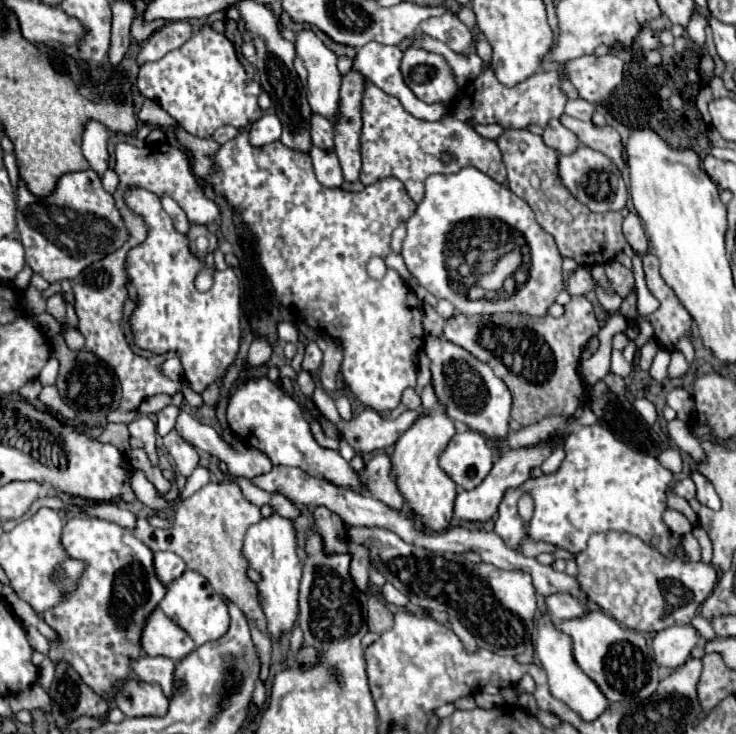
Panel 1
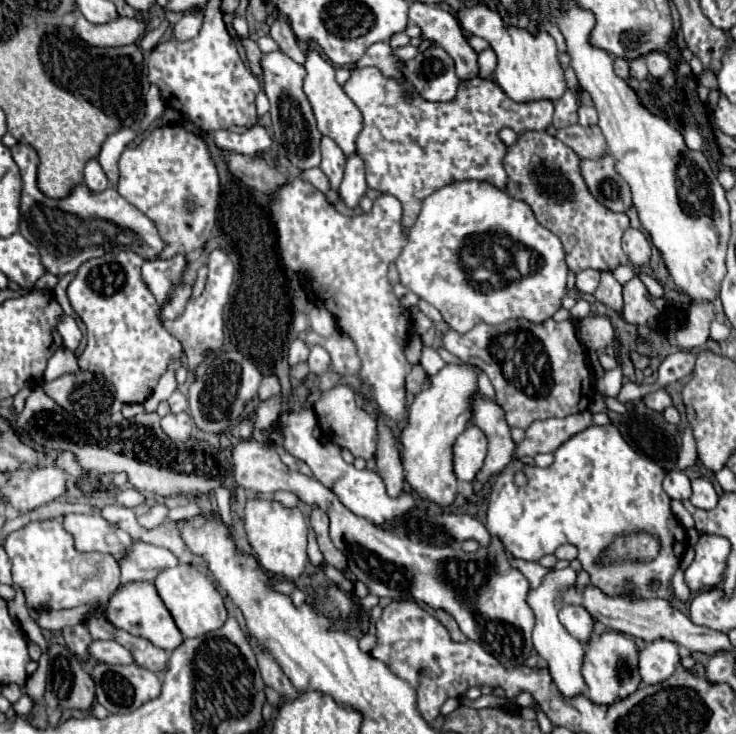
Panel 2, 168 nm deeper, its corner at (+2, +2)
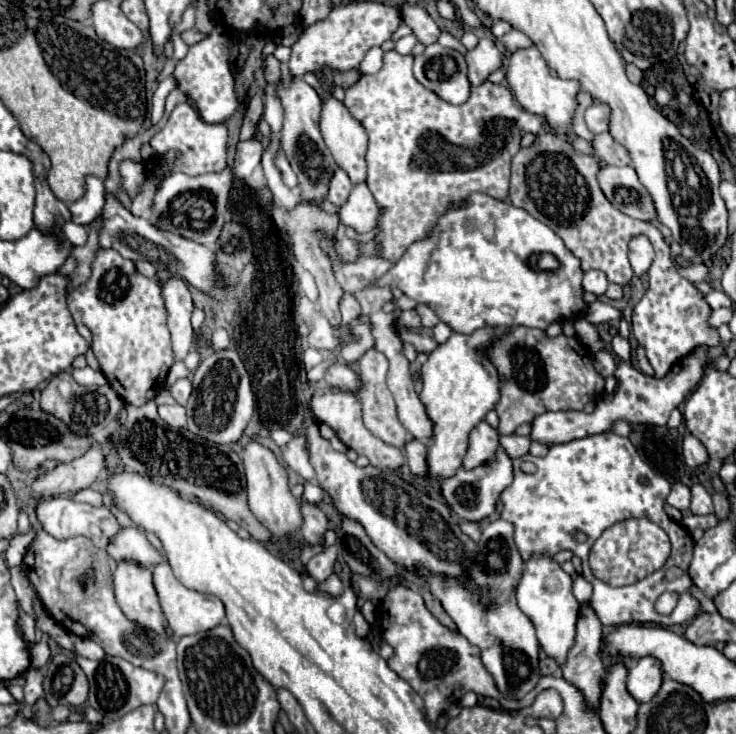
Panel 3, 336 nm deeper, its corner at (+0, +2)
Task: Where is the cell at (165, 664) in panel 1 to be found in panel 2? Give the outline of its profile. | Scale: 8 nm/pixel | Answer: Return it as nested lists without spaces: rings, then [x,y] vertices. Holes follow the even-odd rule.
[[[94,640],[90,644],[88,654],[94,660],[106,662],[106,664],[132,664],[134,662],[132,654],[114,640]]]

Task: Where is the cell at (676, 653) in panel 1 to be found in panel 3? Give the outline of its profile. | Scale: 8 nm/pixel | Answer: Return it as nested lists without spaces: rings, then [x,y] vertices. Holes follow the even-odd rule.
[[[644,656],[628,672],[628,692],[638,702],[648,702],[660,690],[662,684],[662,664],[654,656]]]

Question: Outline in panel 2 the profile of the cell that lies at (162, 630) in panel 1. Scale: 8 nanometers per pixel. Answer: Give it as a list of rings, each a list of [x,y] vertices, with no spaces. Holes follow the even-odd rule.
[[[128,582],[128,584],[122,584],[118,588],[118,592],[110,598],[106,618],[114,626],[118,626],[118,628],[122,628],[122,630],[126,630],[126,632],[130,632],[134,636],[142,636],[142,638],[150,640],[154,646],[158,646],[162,650],[168,650],[168,652],[172,652],[184,640],[184,636],[176,628],[170,612],[166,610],[166,606],[164,606],[162,598],[158,596],[156,588],[152,586],[152,582]]]

